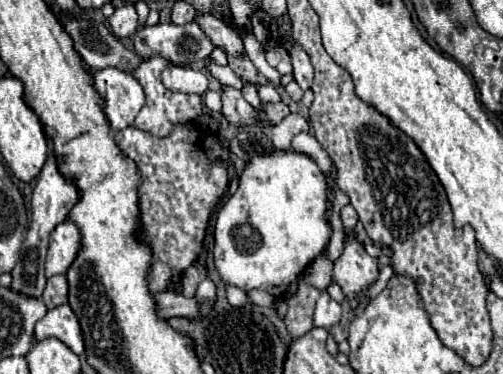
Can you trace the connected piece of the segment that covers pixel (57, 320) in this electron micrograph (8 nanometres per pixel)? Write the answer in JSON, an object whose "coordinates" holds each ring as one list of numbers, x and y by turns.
{"coordinates":[[68,304,48,310,46,316,42,320,38,320,36,330,34,330,34,340,40,342,50,336,62,340,74,354,78,354,78,356,84,354,82,330,78,328,78,318,74,316,74,312]]}

